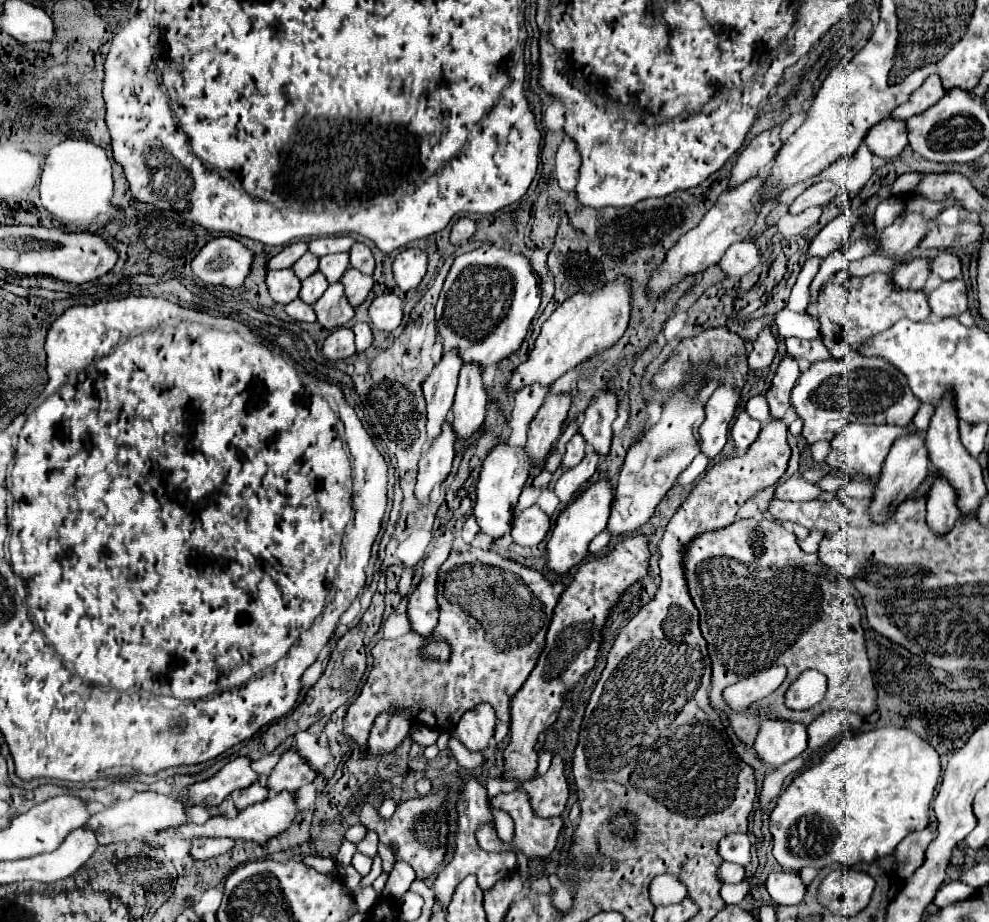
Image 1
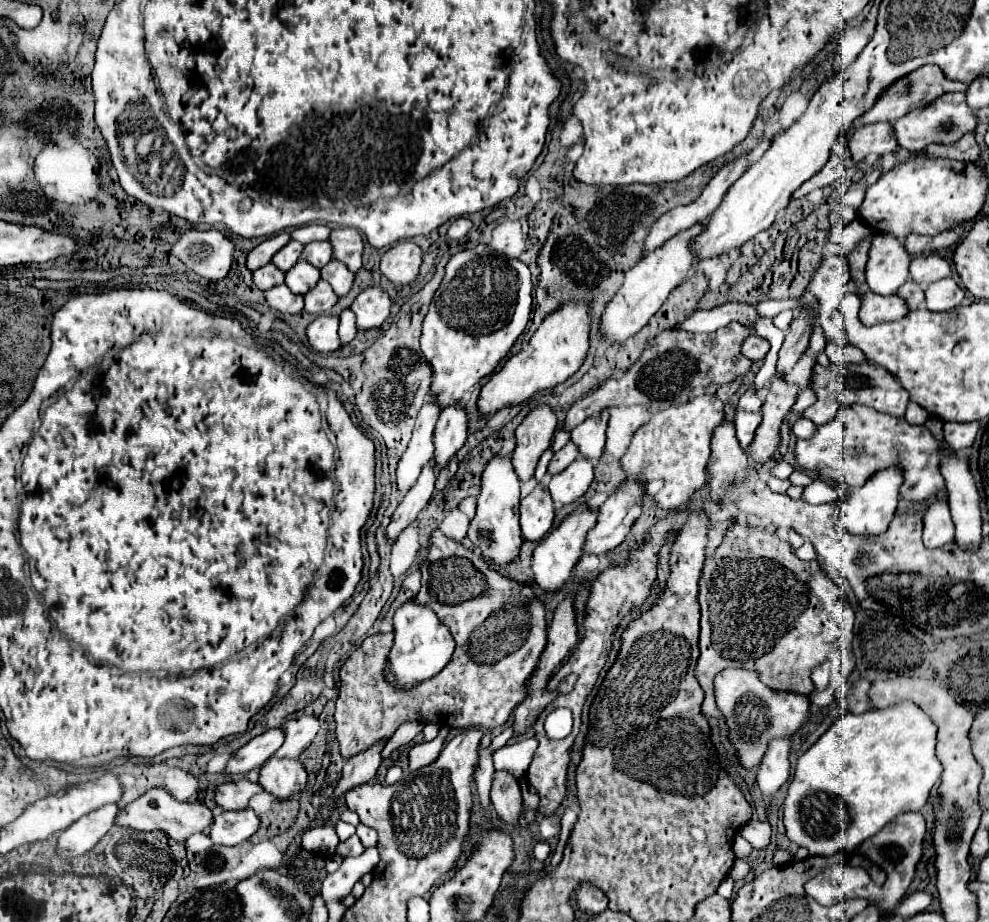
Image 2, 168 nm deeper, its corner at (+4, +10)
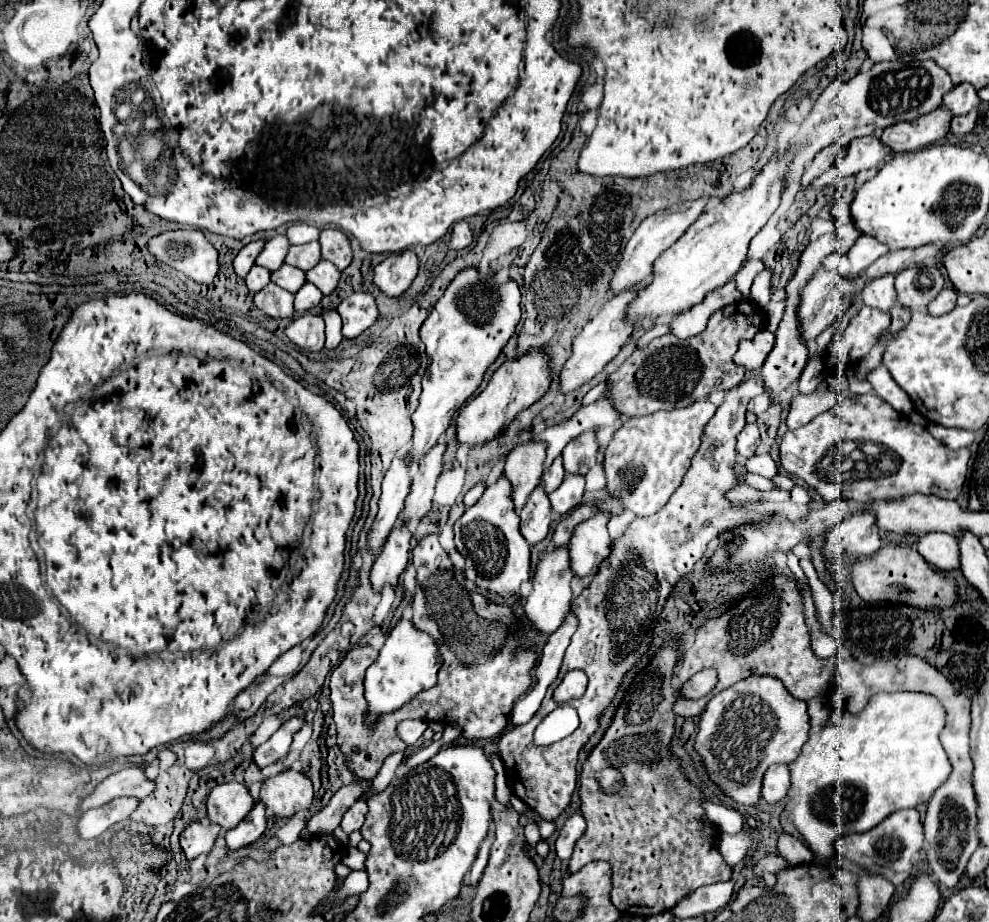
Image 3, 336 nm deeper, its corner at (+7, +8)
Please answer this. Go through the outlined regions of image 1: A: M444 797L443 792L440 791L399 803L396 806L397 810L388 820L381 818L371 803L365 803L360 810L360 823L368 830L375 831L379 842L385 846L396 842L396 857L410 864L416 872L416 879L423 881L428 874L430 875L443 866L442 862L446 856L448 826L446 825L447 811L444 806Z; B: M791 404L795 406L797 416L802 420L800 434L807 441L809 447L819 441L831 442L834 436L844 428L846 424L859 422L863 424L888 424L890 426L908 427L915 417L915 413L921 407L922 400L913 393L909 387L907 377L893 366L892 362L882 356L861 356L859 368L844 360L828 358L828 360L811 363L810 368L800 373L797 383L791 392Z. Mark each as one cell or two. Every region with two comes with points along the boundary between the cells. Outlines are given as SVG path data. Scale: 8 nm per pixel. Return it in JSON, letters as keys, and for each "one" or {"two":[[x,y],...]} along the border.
{"A":"one","B":"one"}

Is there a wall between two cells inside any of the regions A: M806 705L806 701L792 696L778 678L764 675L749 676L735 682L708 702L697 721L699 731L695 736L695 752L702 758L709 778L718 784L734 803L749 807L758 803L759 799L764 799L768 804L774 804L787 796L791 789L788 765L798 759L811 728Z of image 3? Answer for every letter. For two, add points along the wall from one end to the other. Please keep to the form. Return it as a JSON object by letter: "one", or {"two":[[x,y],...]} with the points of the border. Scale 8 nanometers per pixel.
{"A":{"two":[[787,765],[779,762],[772,763],[765,770],[761,780],[761,798]]}}

